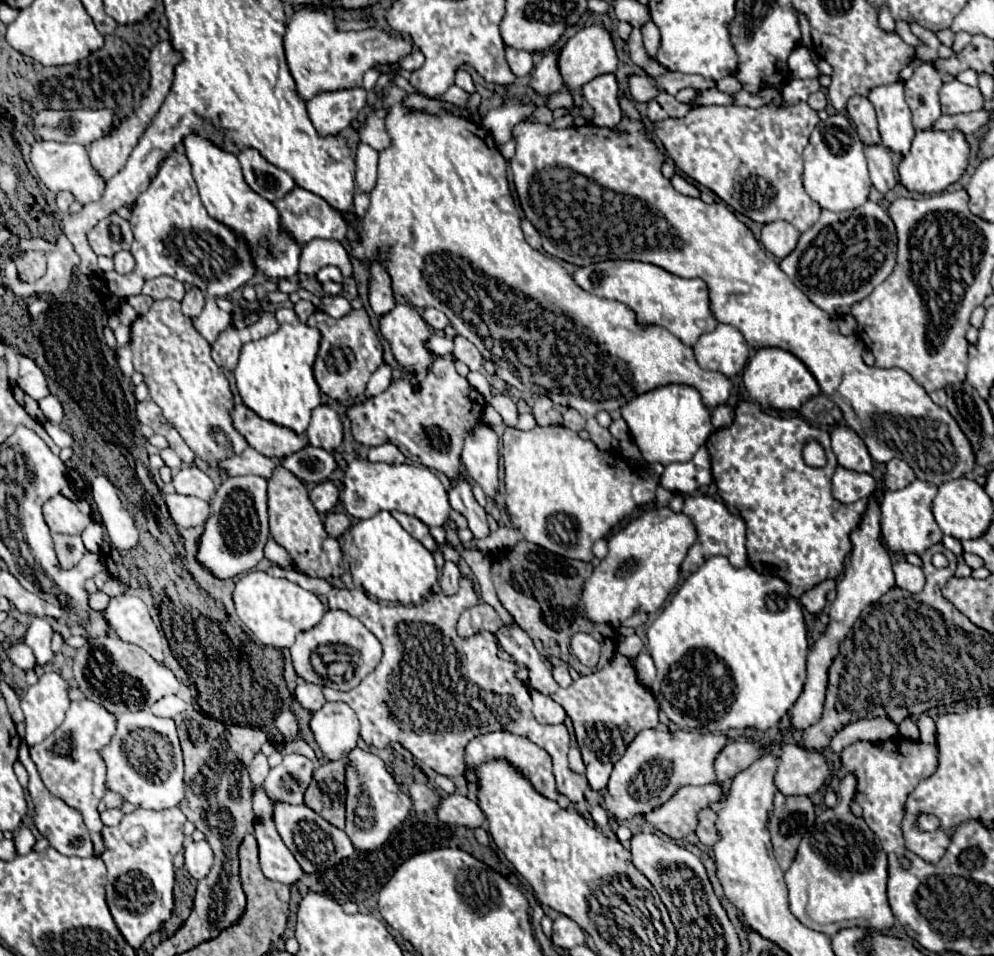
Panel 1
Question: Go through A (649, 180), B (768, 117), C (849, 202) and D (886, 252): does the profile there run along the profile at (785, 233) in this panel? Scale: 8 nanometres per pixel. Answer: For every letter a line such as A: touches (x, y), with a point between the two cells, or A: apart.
A: touches (767, 251)
B: touches (784, 220)
C: apart
D: touches (791, 250)

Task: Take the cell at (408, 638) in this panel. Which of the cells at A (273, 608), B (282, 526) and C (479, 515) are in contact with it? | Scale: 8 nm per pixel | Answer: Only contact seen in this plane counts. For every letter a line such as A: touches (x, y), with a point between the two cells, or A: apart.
A: touches (296, 584)
B: touches (304, 572)
C: apart

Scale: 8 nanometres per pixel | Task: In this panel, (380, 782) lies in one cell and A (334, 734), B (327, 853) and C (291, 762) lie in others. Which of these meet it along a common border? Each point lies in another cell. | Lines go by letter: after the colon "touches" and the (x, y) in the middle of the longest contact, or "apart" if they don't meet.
A: touches (348, 751)
B: touches (350, 840)
C: apart

